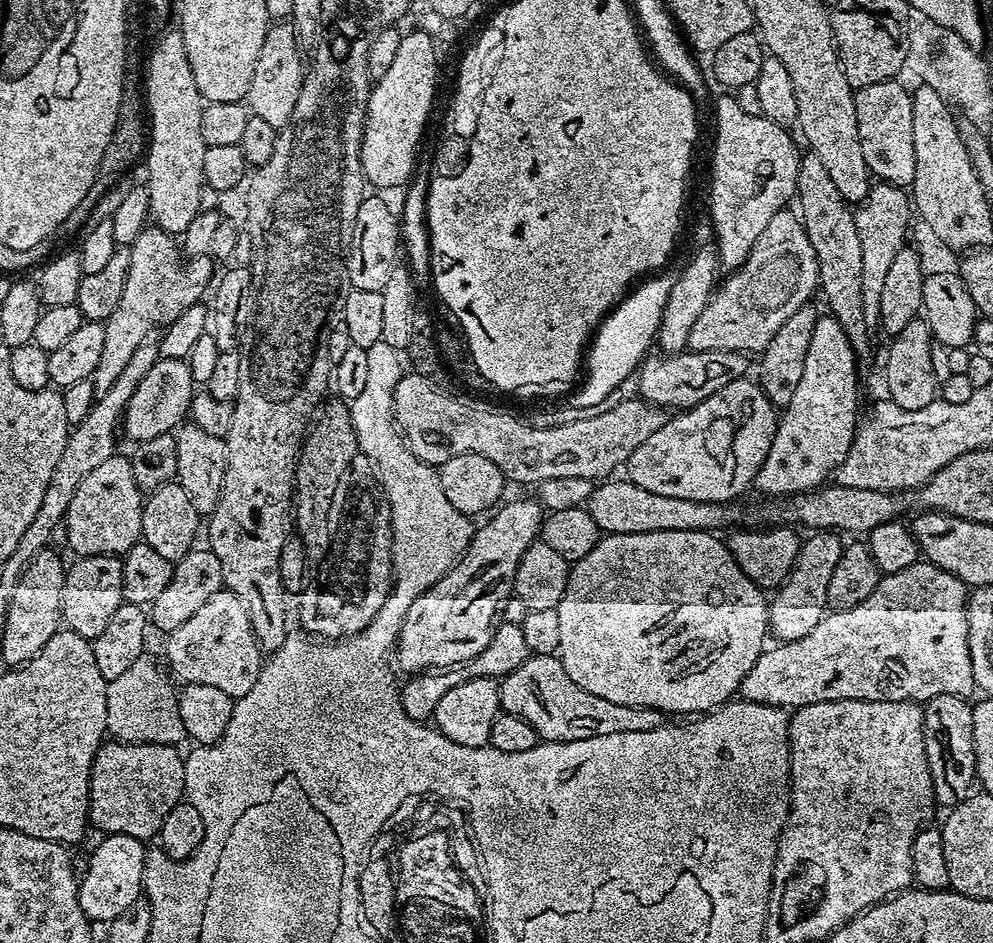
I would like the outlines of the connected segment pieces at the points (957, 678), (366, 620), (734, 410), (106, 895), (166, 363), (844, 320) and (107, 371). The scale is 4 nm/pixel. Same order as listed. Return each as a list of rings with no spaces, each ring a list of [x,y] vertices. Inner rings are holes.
[[[917,562],[906,566],[906,570],[881,575],[878,586],[870,594],[870,598],[858,602],[858,606],[829,611],[822,618],[822,622],[818,622],[818,626],[814,626],[814,630],[810,630],[810,634],[806,634],[806,638],[777,643],[775,645],[777,648],[765,647],[764,651],[760,653],[758,662],[754,662],[754,666],[750,666],[750,674],[746,674],[746,678],[742,678],[738,693],[739,699],[749,700],[755,704],[769,704],[785,710],[795,710],[802,706],[810,706],[814,702],[830,702],[831,700],[893,700],[894,702],[915,700],[927,702],[938,694],[971,697],[971,692],[975,693],[977,687],[968,645],[969,595],[969,585],[931,562]]]
[[[335,402],[336,404],[325,403],[322,411],[315,417],[314,423],[311,425],[310,431],[307,433],[306,439],[302,445],[302,451],[298,461],[296,470],[296,480],[320,480],[320,485],[316,488],[313,496],[308,496],[304,500],[304,505],[299,505],[298,520],[304,523],[304,533],[302,539],[304,541],[304,550],[306,553],[306,568],[310,573],[310,584],[312,580],[312,592],[307,590],[299,593],[300,599],[300,624],[299,627],[305,633],[311,634],[313,637],[319,638],[325,642],[335,642],[350,636],[357,636],[362,630],[366,630],[366,626],[370,626],[370,622],[378,614],[378,610],[382,610],[382,606],[386,602],[386,598],[392,592],[394,583],[394,569],[392,567],[392,505],[388,503],[388,496],[384,493],[384,485],[380,482],[377,469],[372,463],[372,459],[361,450],[360,444],[356,441],[356,431],[352,428],[352,413],[349,405],[344,402]]]
[[[741,378],[722,386],[712,396],[707,396],[701,404],[675,413],[673,418],[665,419],[664,425],[638,450],[632,452],[626,465],[627,479],[642,486],[642,490],[650,490],[650,494],[666,494],[666,498],[690,498],[694,502],[714,502],[727,504],[735,501],[760,475],[766,454],[774,442],[774,434],[778,423],[778,409],[770,402],[770,398],[755,379]]]
[[[108,834],[92,852],[88,869],[79,877],[80,905],[90,922],[107,922],[130,910],[142,898],[144,890],[145,841],[130,834]]]
[[[158,358],[138,384],[127,410],[124,412],[122,430],[134,441],[157,437],[158,434],[175,431],[185,421],[189,404],[195,395],[196,385],[187,361],[174,358]]]
[[[806,152],[801,155],[796,183],[796,203],[810,244],[818,258],[820,271],[819,291],[828,299],[827,311],[846,330],[846,338],[857,357],[864,358],[868,352],[870,330],[862,314],[862,242],[858,242],[858,226],[851,205],[842,198],[838,186],[831,181],[817,155]]]
[[[145,230],[138,234],[130,245],[130,270],[126,274],[126,287],[122,290],[122,302],[118,302],[118,310],[103,321],[106,330],[106,342],[102,345],[102,358],[91,376],[95,395],[106,394],[110,382],[122,374],[122,366],[130,362],[130,354],[138,350],[143,340],[153,335],[152,331],[163,329],[169,325],[182,310],[201,303],[204,291],[209,291],[213,283],[211,255],[194,256],[180,268],[182,256],[172,249],[169,233],[159,230]],[[209,283],[209,284],[208,284]],[[208,288],[208,289],[207,289]]]

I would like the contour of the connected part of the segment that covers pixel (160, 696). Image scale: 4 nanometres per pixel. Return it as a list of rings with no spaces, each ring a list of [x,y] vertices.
[[[151,654],[138,658],[121,676],[108,681],[106,690],[107,735],[125,744],[170,744],[180,746],[186,737],[182,714],[178,714],[177,685]]]

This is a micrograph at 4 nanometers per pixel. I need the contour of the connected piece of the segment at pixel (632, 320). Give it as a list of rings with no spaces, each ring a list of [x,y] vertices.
[[[656,274],[648,278],[653,278],[653,280],[645,279],[640,282],[645,282],[645,284],[637,283],[609,311],[608,315],[604,317],[602,323],[597,327],[594,339],[586,352],[586,372],[588,368],[588,377],[585,378],[580,392],[573,394],[572,400],[570,400],[571,407],[598,406],[608,398],[608,395],[622,381],[629,379],[639,369],[645,357],[649,355],[650,349],[648,347],[653,347],[656,332],[660,329],[662,310],[666,306],[666,298],[670,298],[670,286],[673,282],[671,275],[660,275],[664,274]]]

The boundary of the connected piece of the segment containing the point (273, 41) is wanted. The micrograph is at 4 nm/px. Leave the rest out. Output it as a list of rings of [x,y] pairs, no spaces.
[[[276,22],[269,27],[262,42],[262,50],[258,54],[258,62],[254,62],[254,75],[250,78],[246,103],[251,115],[270,122],[270,126],[277,130],[288,125],[294,114],[294,106],[298,106],[298,94],[302,90],[306,71],[305,61],[300,61],[300,55],[302,52],[297,45],[291,23]]]

